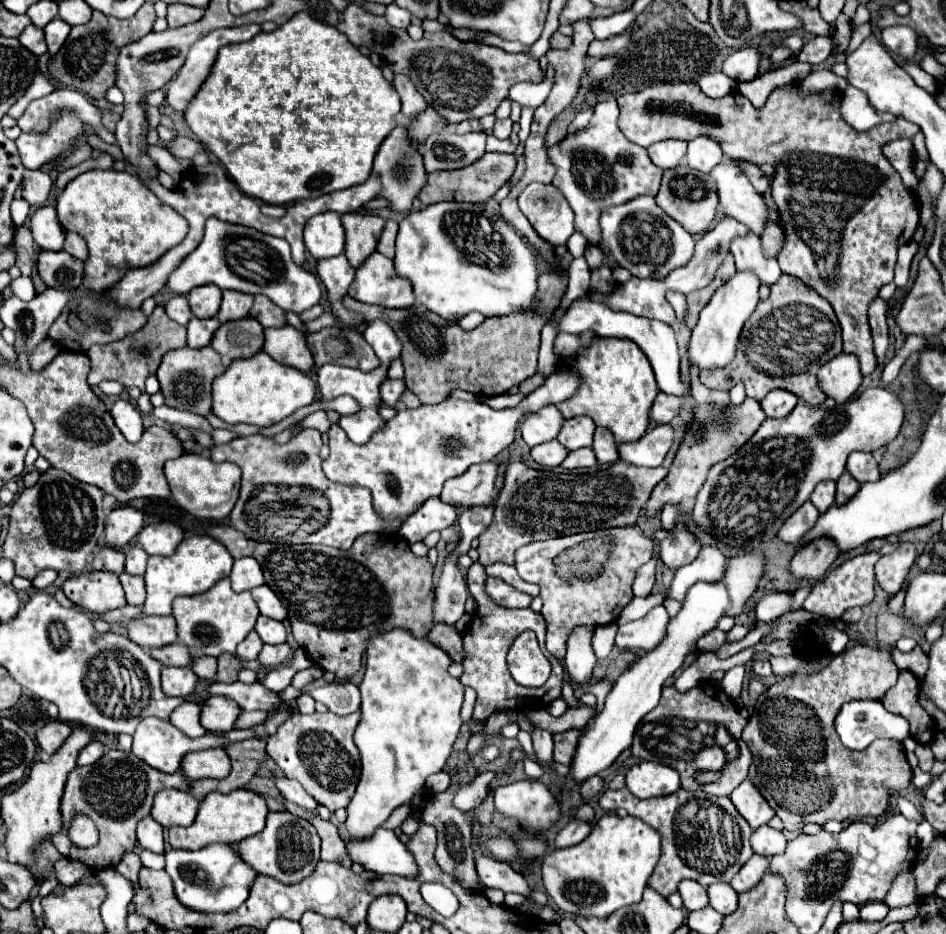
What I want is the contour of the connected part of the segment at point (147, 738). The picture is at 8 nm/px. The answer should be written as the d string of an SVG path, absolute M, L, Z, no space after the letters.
M148 717L144 719L136 733L134 733L134 743L132 743L132 753L136 757L140 757L144 763L148 763L150 767L158 769L158 771L164 771L164 773L174 773L178 771L180 767L180 759L190 753L190 751L200 751L200 749L206 749L206 747L220 747L224 739L216 737L216 735L204 735L200 739L190 739L186 737L182 731L178 731L172 723L164 723L162 719L156 719L156 717Z

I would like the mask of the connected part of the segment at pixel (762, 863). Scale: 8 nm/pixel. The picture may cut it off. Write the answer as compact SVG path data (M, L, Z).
M752 855L752 859L738 871L736 879L732 879L730 885L738 893L750 891L750 889L754 889L762 881L762 877L766 875L766 869L768 869L768 857L764 857L764 855Z

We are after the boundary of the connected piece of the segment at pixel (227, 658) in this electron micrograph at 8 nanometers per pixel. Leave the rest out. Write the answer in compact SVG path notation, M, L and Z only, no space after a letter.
M220 655L220 659L218 659L218 675L216 675L216 681L234 683L240 669L242 669L242 665L240 665L240 661L238 661L236 657L232 657L232 655Z

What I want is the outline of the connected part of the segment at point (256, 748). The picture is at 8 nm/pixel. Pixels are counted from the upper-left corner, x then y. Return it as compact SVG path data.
M246 739L232 743L226 747L226 753L232 757L232 771L226 779L202 779L192 783L194 795L200 795L200 799L210 791L230 793L232 789L244 787L258 771L266 755L266 739Z

